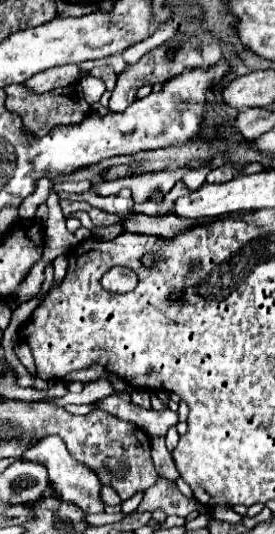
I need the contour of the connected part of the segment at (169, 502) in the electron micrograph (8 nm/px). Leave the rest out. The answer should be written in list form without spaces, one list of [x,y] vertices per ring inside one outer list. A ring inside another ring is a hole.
[[[158,478],[158,482],[146,490],[144,500],[140,502],[140,506],[136,508],[136,514],[142,512],[154,512],[154,510],[162,510],[168,516],[170,514],[178,514],[178,516],[188,516],[192,510],[202,510],[202,506],[196,500],[188,500],[184,498],[176,484],[164,478]]]

